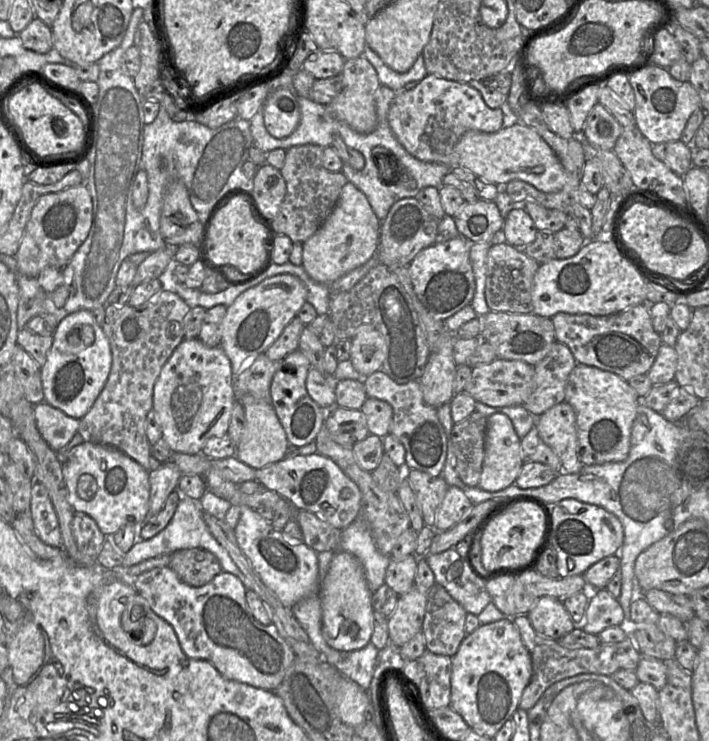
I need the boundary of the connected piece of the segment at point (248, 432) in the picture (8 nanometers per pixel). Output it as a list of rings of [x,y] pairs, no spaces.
[[[251,396],[243,397],[241,404],[244,407],[245,421],[234,457],[254,469],[264,468],[286,458],[290,445],[272,404]]]

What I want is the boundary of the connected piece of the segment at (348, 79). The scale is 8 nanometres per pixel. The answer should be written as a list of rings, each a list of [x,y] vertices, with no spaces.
[[[363,56],[346,60],[344,68],[339,75],[342,81],[340,93],[328,105],[329,112],[338,120],[349,125],[359,133],[370,133],[378,125],[376,113],[376,92],[382,85],[376,69]]]

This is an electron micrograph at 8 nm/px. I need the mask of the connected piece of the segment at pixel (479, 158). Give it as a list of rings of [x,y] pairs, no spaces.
[[[521,124],[496,132],[467,131],[453,147],[450,161],[451,168],[465,168],[496,185],[522,180],[543,192],[556,192],[567,184],[567,173],[551,147],[533,128]]]

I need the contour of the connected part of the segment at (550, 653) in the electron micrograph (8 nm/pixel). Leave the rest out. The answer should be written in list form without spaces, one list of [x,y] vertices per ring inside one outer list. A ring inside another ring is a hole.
[[[526,615],[512,617],[512,623],[518,629],[532,663],[531,677],[519,702],[519,708],[522,710],[529,710],[534,707],[545,691],[556,682],[579,674],[611,676],[620,670],[635,671],[642,657],[635,643],[628,637],[618,643],[599,644],[594,648],[566,648],[560,645],[557,640],[538,634]]]

